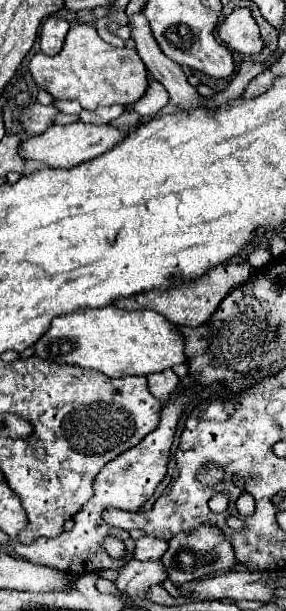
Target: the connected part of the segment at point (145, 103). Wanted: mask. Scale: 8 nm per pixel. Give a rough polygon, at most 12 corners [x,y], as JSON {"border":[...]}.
{"border":[[150,81],[130,111],[154,117],[166,103],[164,85]]}

